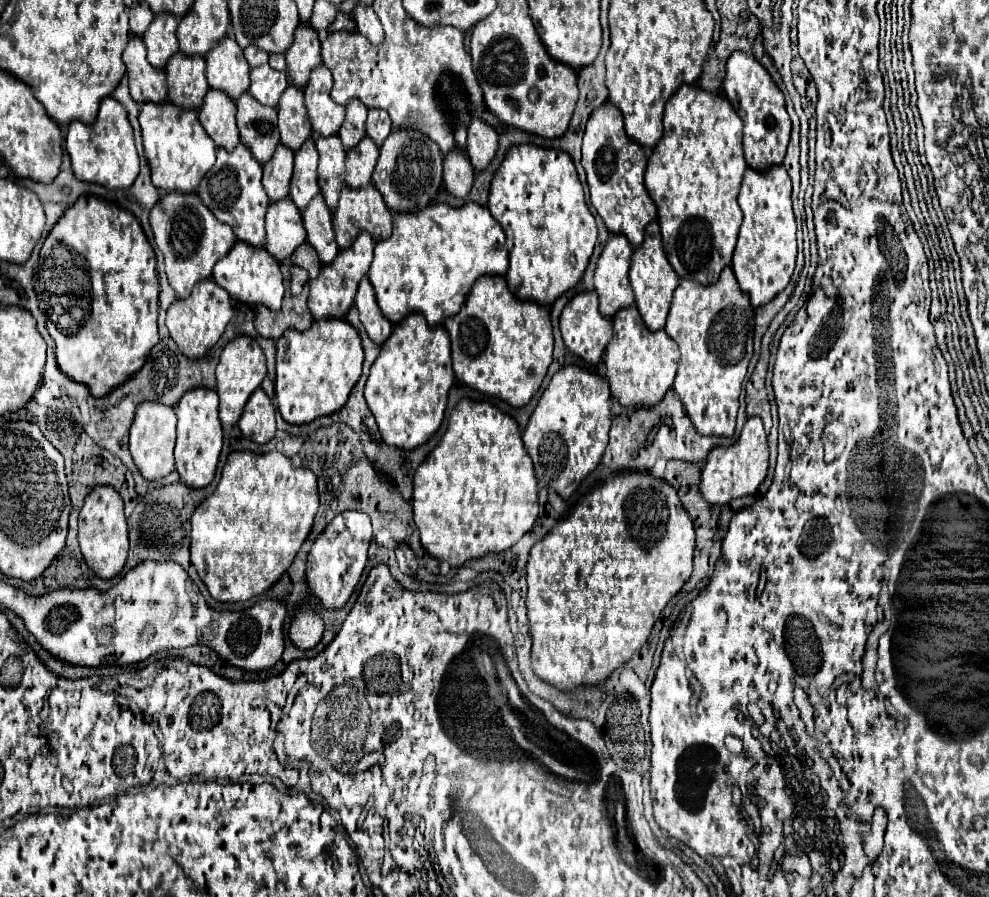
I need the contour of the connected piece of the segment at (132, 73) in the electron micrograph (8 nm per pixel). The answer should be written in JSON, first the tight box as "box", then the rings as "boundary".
{"box":[123,36,167,102],"boundary":[[[131,36],[123,52],[123,62],[127,66],[129,90],[133,100],[137,102],[145,102],[145,100],[165,102],[167,100],[165,72],[149,64],[141,36]]]}

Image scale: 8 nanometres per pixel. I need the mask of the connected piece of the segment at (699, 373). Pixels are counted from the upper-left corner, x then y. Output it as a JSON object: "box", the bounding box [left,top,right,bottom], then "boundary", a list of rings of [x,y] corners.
{"box":[665,266,755,438],"boundary":[[[725,266],[713,286],[679,280],[665,332],[681,348],[673,390],[685,406],[695,430],[703,436],[731,438],[739,410],[741,382],[753,356],[755,332],[755,310],[749,304],[749,296],[737,288],[733,268]]]}

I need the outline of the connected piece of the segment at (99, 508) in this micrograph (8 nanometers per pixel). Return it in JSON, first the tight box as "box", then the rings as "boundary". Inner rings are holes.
{"box":[79,486,129,578],"boundary":[[[101,486],[89,492],[85,504],[79,512],[79,546],[87,566],[99,578],[113,578],[121,572],[129,552],[129,532],[127,518],[123,512],[123,500],[115,488]]]}

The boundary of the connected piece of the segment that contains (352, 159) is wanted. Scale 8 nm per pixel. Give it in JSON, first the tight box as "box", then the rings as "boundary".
{"box":[345,136,379,188],"boundary":[[[365,136],[361,144],[347,152],[345,160],[345,184],[351,188],[361,188],[371,182],[375,162],[379,158],[379,148]]]}

